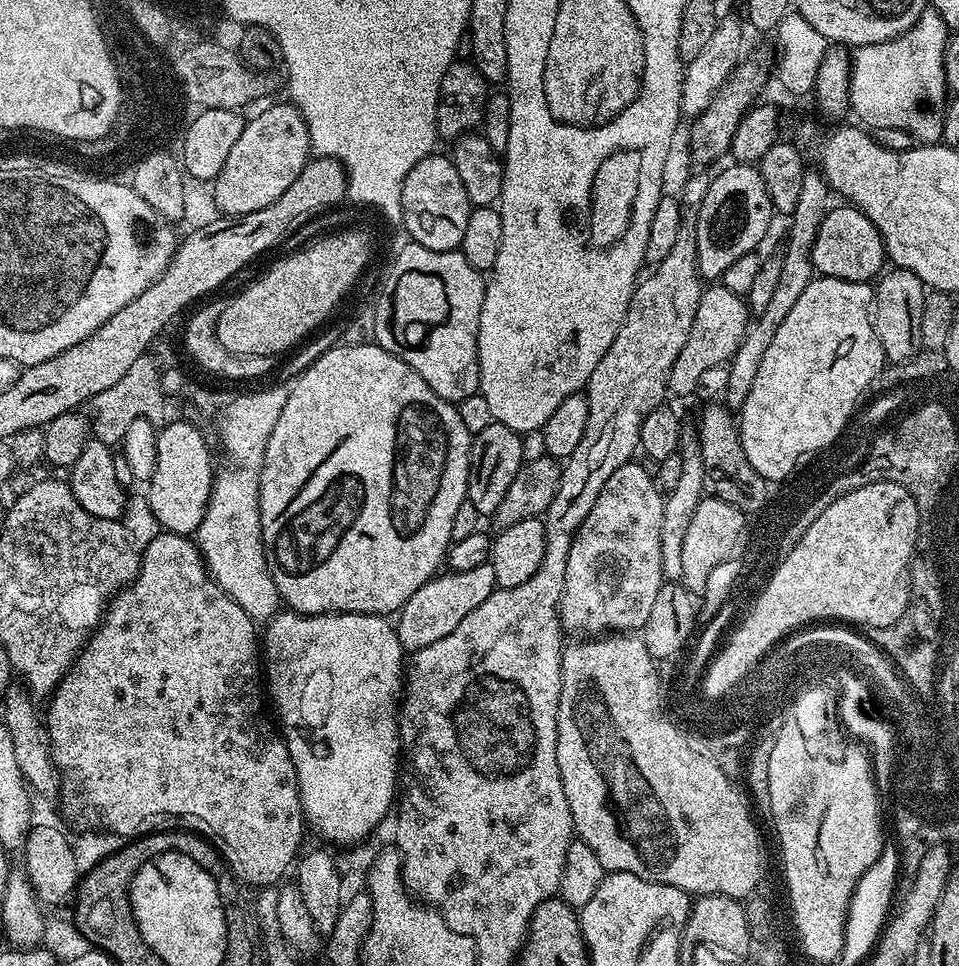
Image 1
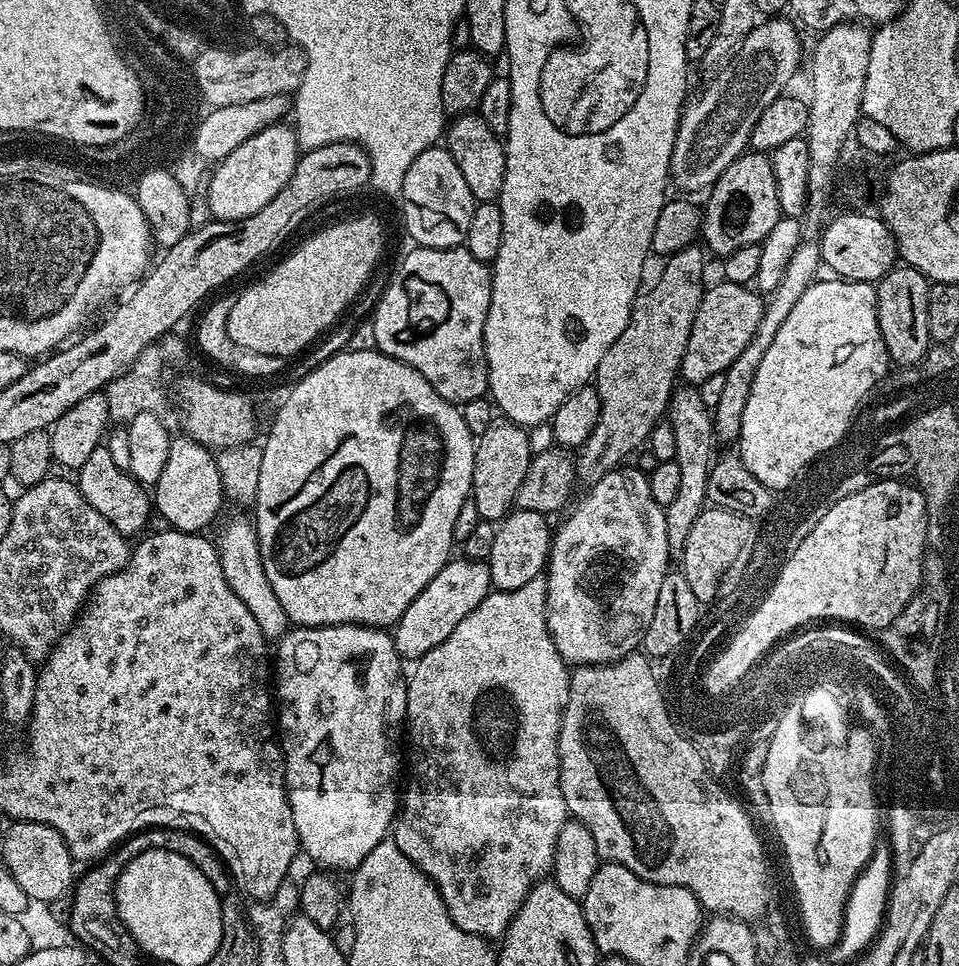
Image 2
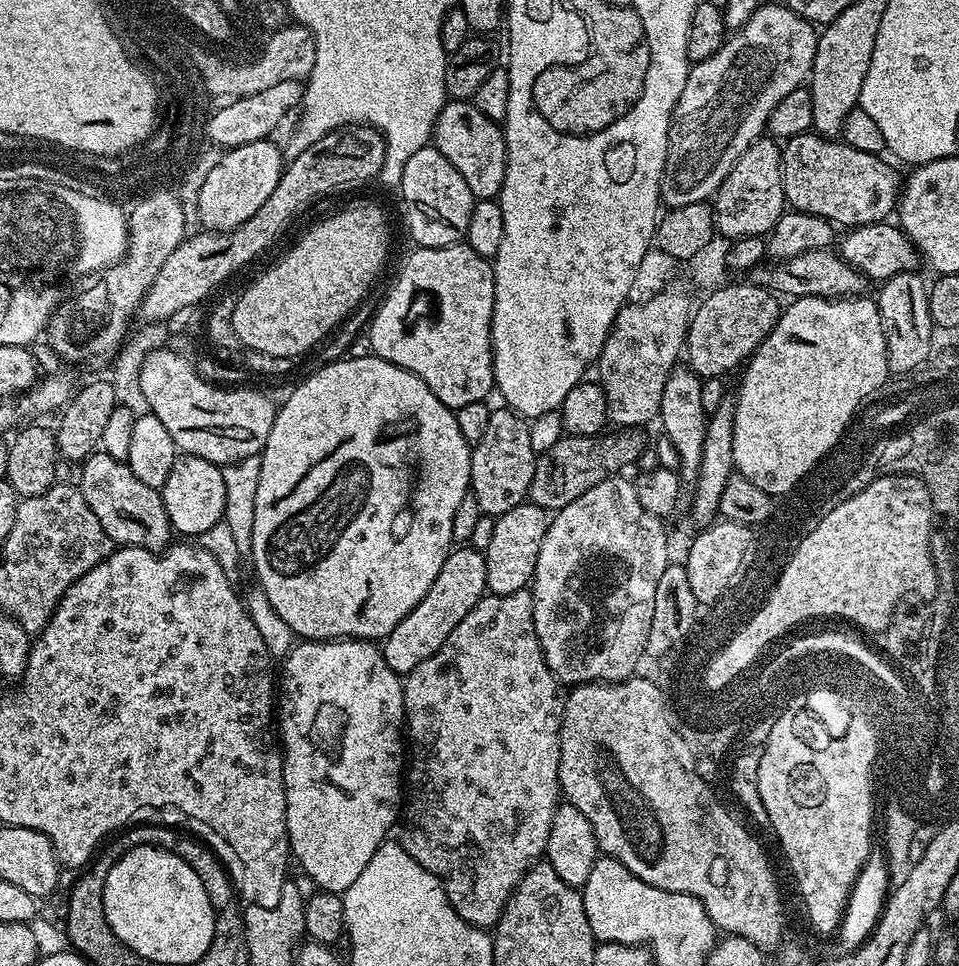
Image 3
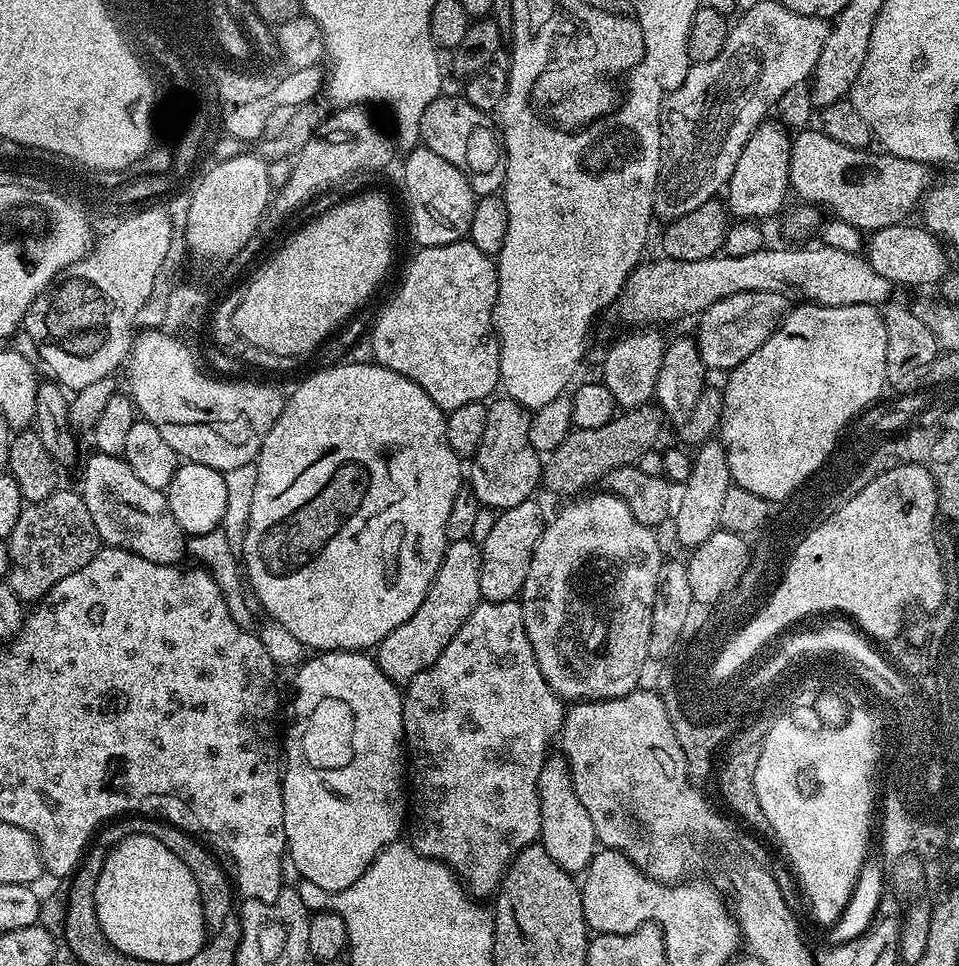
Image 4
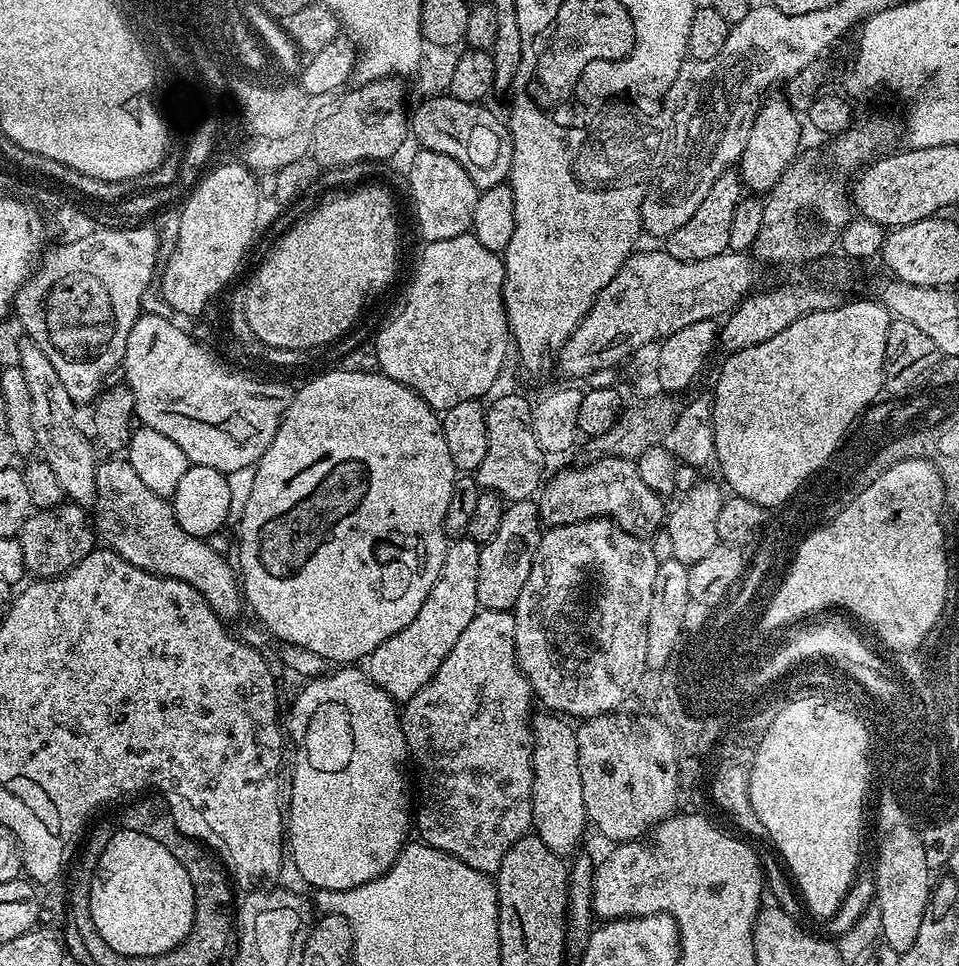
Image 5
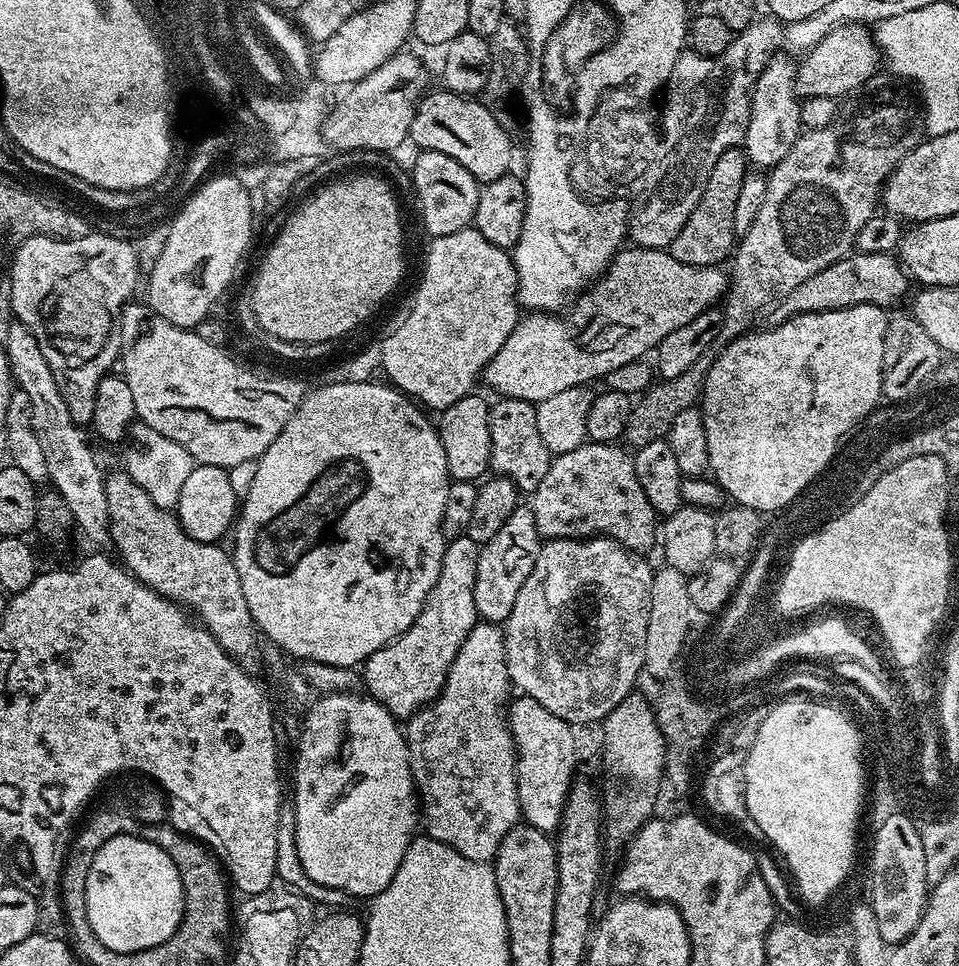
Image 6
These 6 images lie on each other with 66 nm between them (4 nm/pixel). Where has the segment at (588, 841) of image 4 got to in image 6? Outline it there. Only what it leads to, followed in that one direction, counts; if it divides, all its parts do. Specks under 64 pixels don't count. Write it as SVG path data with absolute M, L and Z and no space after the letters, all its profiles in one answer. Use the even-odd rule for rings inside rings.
M523 694L509 703L506 719L516 743L516 785L523 823L549 834L555 833L564 813L568 787L577 775L573 725L550 714L546 706Z

